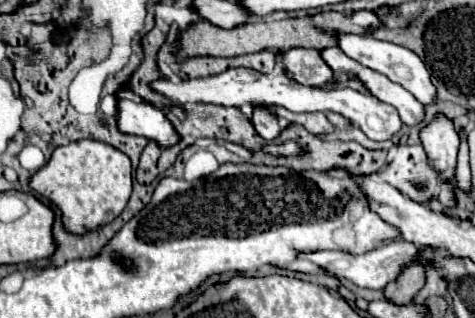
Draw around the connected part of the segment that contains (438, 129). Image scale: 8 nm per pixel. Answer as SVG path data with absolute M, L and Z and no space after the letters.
M436 113L432 121L420 127L420 141L426 149L428 163L438 171L448 171L456 165L456 153L458 153L458 133L454 127L454 121L446 117L444 113Z

